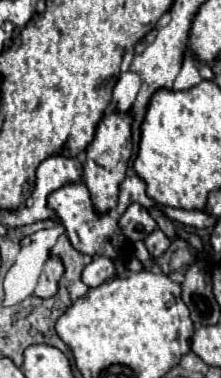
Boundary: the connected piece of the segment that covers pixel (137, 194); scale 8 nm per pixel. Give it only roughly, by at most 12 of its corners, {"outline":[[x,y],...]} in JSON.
{"outline":[[126,176],[120,184],[116,212],[122,214],[130,204],[144,208],[156,206],[146,196],[146,182]]}

